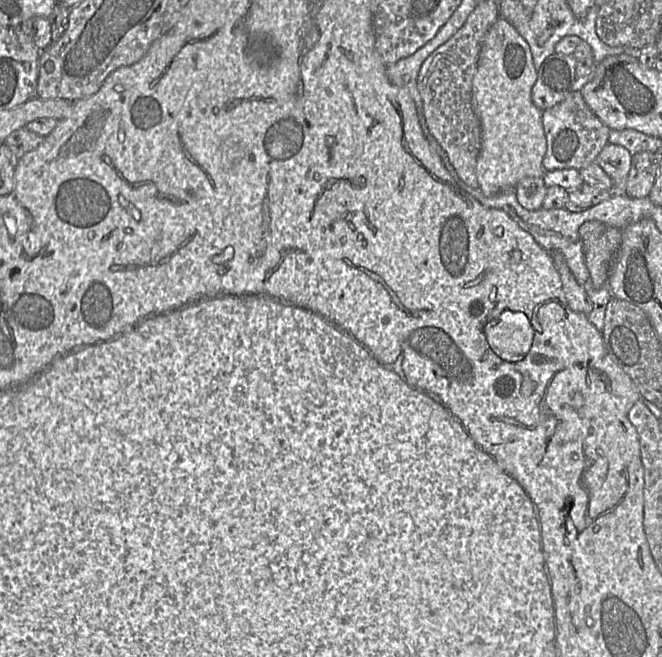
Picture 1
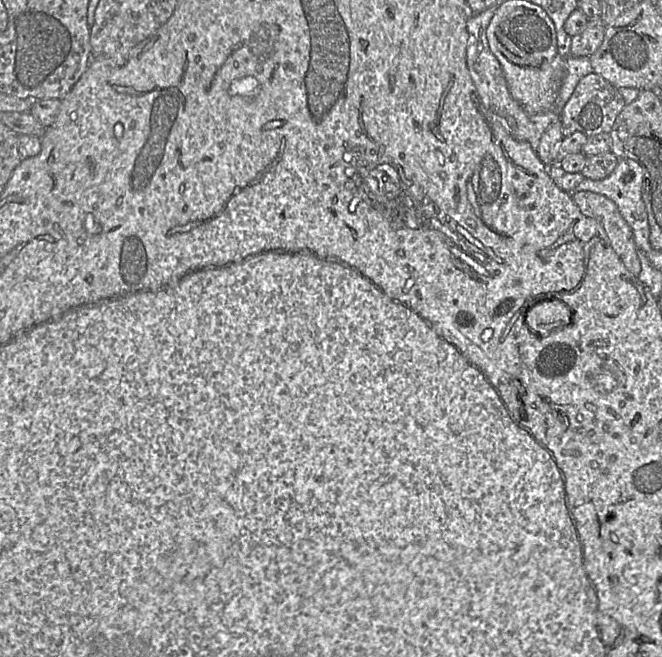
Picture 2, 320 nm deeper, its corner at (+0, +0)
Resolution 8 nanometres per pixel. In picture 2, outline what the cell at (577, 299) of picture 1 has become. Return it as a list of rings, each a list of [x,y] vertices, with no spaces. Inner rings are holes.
[[[589,191],[575,192],[572,197],[584,215],[595,218],[602,224],[614,251],[624,263],[634,271],[633,256],[638,256],[641,269],[640,252],[635,244],[632,229],[616,204],[601,194]]]

